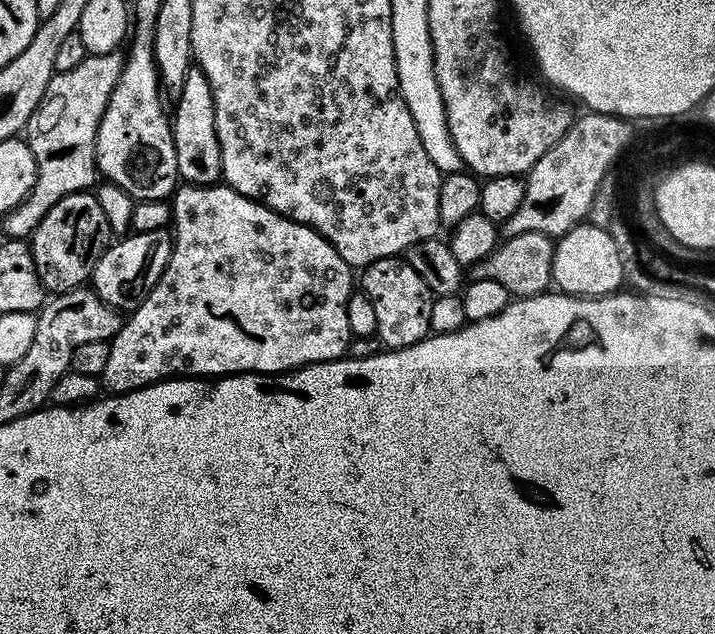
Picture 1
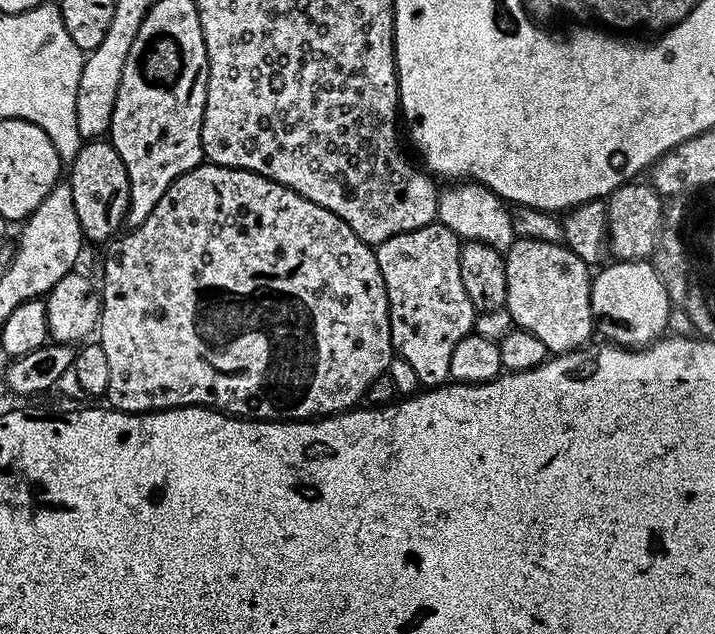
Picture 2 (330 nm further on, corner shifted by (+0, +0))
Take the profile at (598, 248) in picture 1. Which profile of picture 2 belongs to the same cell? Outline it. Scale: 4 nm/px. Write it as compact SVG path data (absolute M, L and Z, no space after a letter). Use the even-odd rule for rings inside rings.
M616 260L605 263L593 275L590 306L595 331L599 335L601 332L605 341L621 348L647 348L652 341L661 339L665 335L670 301L662 279L655 273L654 266L648 260Z

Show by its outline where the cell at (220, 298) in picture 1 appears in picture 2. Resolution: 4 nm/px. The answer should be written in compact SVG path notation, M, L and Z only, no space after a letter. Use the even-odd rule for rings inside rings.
M201 162L194 170L179 176L170 190L158 198L158 206L150 210L146 222L113 239L106 249L104 288L102 284L99 289L98 343L106 350L110 369L106 400L117 412L160 412L163 408L203 406L246 420L314 420L357 407L367 397L374 378L388 371L394 355L390 314L386 282L382 282L382 270L378 270L373 245L358 238L338 214L302 198L302 194L270 178L241 168Z

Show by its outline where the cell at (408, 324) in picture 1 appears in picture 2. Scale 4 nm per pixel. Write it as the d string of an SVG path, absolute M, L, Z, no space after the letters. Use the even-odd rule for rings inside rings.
M433 222L418 230L394 234L394 238L386 238L386 242L377 244L374 248L378 270L382 270L382 282L386 282L392 347L395 355L410 362L414 374L418 374L425 389L449 383L450 358L454 358L454 346L458 346L462 338L470 335L476 323L476 307L470 302L470 294L466 294L466 286L462 286L461 243L454 230Z

